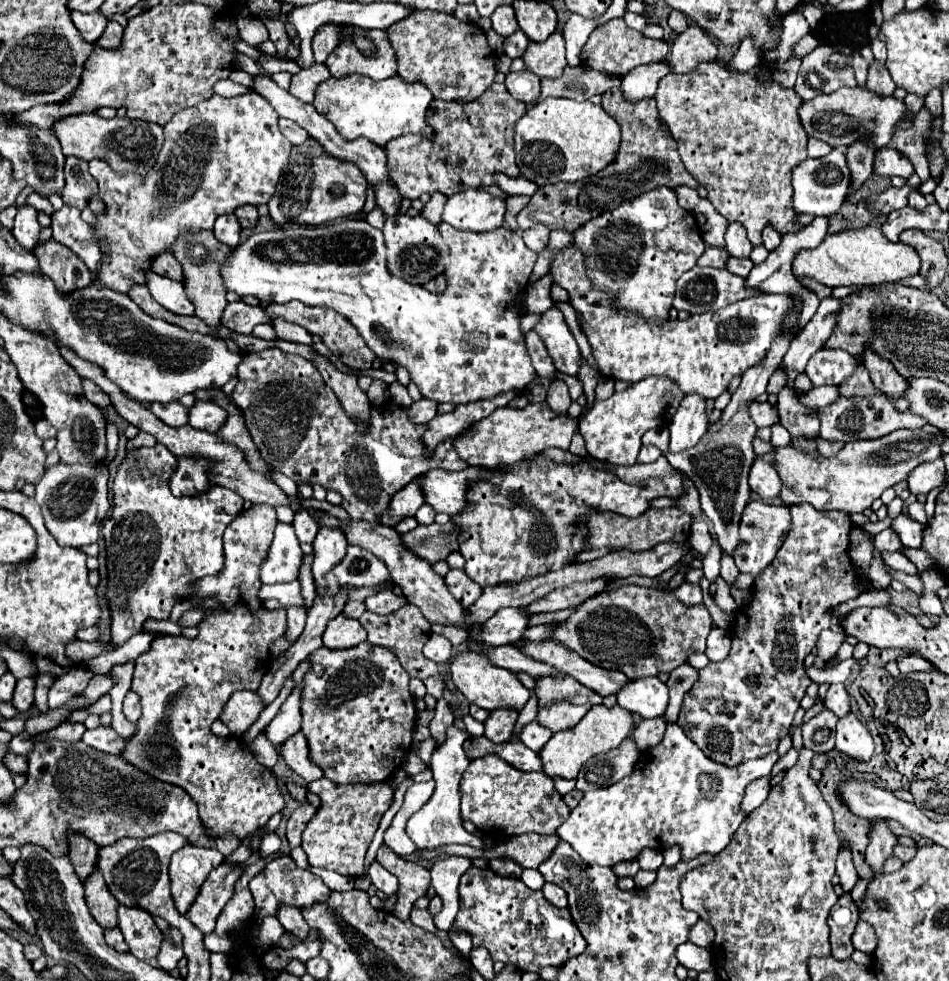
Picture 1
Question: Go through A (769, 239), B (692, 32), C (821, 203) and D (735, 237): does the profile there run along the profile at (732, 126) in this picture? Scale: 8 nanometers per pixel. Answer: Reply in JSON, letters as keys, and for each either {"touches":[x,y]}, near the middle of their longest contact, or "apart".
{"A":{"touches":[773,228]},"B":{"touches":[694,68]},"C":{"touches":[792,186]},"D":{"touches":[745,231]}}

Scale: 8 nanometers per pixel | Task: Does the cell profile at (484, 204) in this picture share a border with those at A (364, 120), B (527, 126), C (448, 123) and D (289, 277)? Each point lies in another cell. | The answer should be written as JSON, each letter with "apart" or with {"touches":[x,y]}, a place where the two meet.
{"A":"apart","B":"apart","C":{"touches":[464,189]},"D":{"touches":[470,229]}}

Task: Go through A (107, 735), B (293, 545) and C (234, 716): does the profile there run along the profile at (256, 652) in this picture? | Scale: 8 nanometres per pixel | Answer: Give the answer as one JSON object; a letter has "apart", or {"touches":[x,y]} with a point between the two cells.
{"A":{"touches":[125,747]},"B":{"touches":[266,554]},"C":{"touches":[230,697]}}

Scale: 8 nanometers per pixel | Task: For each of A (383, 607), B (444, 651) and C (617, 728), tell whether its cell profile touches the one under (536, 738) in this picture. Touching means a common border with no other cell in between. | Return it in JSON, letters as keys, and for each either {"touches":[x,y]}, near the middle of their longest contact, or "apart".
{"A":"apart","B":"apart","C":{"touches":[545,743]}}

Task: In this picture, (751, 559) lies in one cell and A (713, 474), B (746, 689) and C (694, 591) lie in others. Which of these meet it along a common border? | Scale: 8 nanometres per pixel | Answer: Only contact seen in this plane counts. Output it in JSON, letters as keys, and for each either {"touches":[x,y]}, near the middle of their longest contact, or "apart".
{"A":{"touches":[738,529]},"B":{"touches":[782,542]},"C":"apart"}

